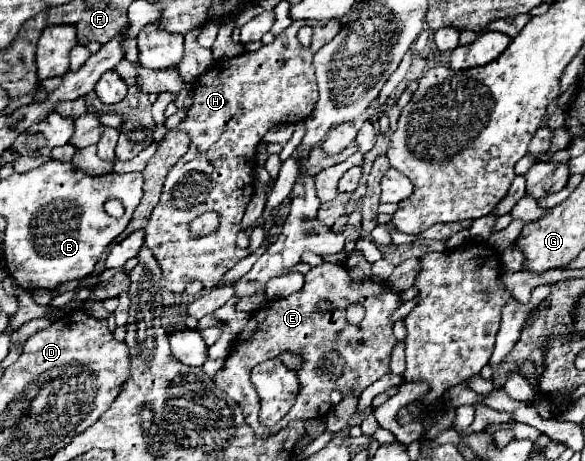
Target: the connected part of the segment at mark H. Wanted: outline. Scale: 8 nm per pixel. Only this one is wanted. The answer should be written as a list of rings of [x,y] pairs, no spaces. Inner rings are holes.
[[[340,19],[329,20],[294,20],[282,34],[276,36],[272,44],[262,46],[256,52],[244,52],[240,56],[216,62],[206,74],[202,74],[192,90],[194,90],[194,102],[182,120],[182,128],[190,134],[192,144],[186,156],[182,156],[176,166],[166,176],[164,190],[160,196],[160,202],[156,204],[154,212],[150,214],[150,222],[146,228],[146,246],[152,248],[154,256],[160,262],[162,268],[162,280],[160,286],[168,288],[170,292],[182,294],[186,284],[192,280],[198,280],[204,284],[204,288],[212,288],[220,284],[222,274],[230,270],[240,258],[248,256],[248,250],[240,250],[236,246],[236,234],[240,230],[240,222],[246,210],[246,204],[250,202],[254,194],[254,162],[256,162],[256,146],[262,140],[262,136],[276,124],[296,124],[306,120],[318,100],[318,86],[314,78],[312,68],[312,56],[318,52],[326,42],[330,42],[340,30]],[[302,26],[310,26],[314,30],[312,46],[302,48],[298,44],[298,30]],[[206,210],[214,210],[220,214],[220,228],[204,238],[190,238],[188,224],[200,216]]]

